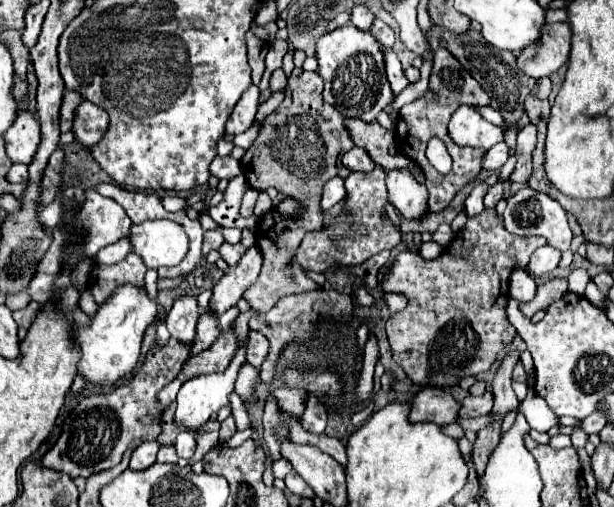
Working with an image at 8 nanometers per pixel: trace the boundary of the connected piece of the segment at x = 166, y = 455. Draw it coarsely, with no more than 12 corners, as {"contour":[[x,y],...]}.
{"contour":[[162,445],[158,451],[160,463],[178,463],[174,445]]}

